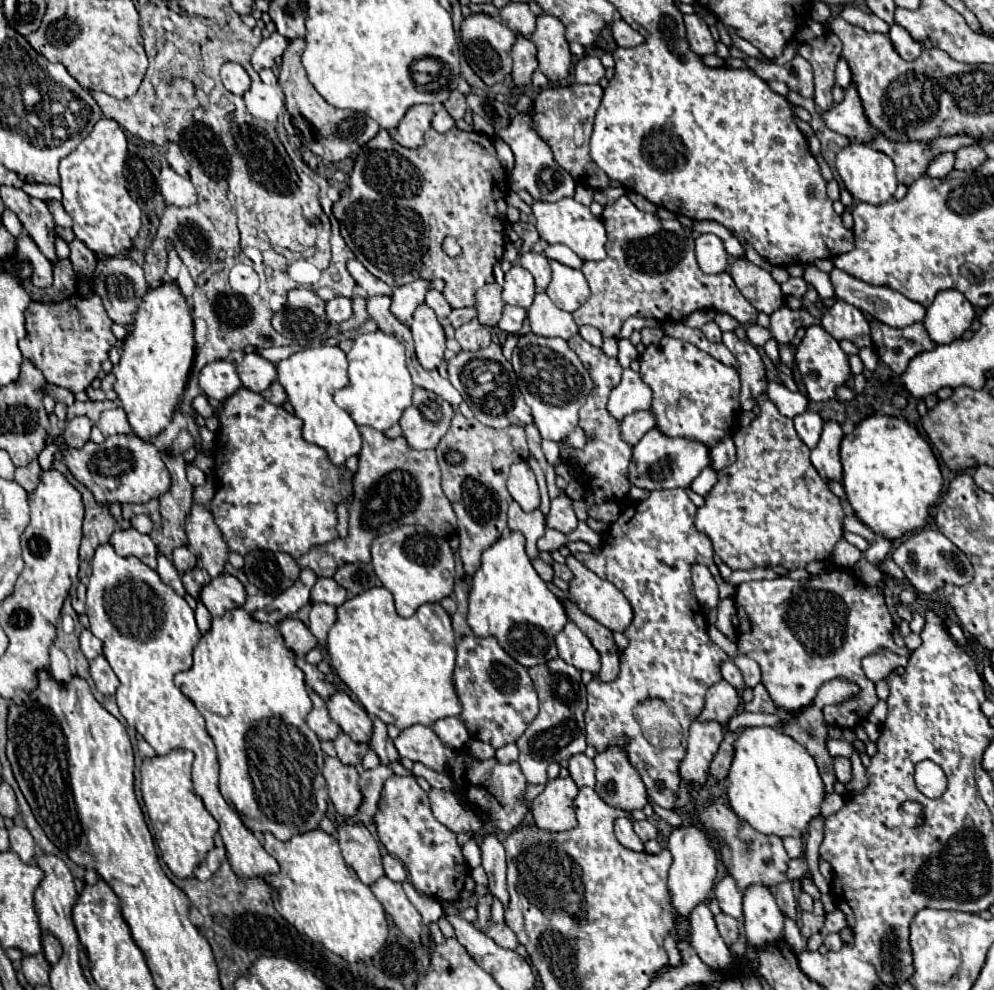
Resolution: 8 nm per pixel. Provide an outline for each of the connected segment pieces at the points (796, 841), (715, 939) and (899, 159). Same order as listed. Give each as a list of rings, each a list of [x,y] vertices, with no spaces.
[[[792,836],[784,840],[784,848],[790,858],[798,858],[802,854],[802,836]]]
[[[698,904],[694,908],[690,924],[692,924],[692,948],[696,950],[698,958],[718,972],[730,970],[734,956],[730,954],[722,936],[718,934],[714,916],[706,904]]]
[[[876,136],[870,142],[864,142],[870,148],[884,152],[894,164],[896,164],[896,176],[898,182],[904,186],[910,186],[916,182],[916,178],[926,174],[926,168],[930,162],[942,154],[942,152],[956,152],[964,146],[978,144],[976,138],[972,136],[940,136],[930,142],[906,142],[906,144],[896,144],[886,140],[884,136]]]

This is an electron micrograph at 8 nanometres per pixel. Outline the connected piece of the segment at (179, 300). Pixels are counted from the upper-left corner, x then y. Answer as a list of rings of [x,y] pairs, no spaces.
[[[162,284],[154,290],[148,290],[148,294],[142,298],[142,304],[134,316],[134,326],[128,332],[122,348],[122,358],[114,366],[114,392],[118,394],[120,408],[126,412],[128,424],[132,428],[132,434],[138,438],[150,442],[154,436],[158,436],[166,426],[172,422],[178,398],[182,396],[186,388],[186,380],[192,368],[194,360],[194,324],[192,324],[192,308],[182,296],[180,288],[176,284]]]

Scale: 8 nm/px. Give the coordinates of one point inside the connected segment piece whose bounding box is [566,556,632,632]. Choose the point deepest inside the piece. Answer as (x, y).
(599, 598)

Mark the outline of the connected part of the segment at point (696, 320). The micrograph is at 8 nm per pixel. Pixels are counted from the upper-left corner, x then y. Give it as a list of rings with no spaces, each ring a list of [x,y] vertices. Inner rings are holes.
[[[698,310],[696,314],[691,314],[690,316],[684,319],[684,324],[692,328],[701,328],[702,325],[710,322],[712,318],[716,316],[716,312],[714,310]]]

